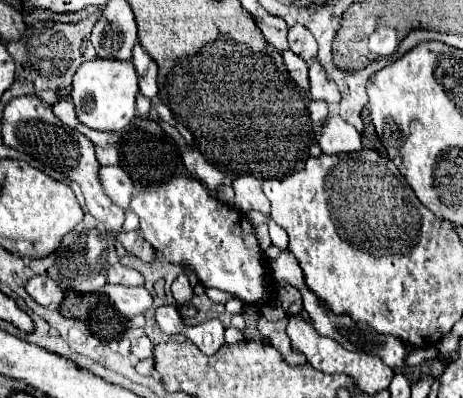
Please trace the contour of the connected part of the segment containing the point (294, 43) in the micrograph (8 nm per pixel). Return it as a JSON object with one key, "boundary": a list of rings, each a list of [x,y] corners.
{"boundary":[[[294,25],[288,31],[288,43],[290,43],[290,51],[294,51],[296,55],[300,55],[306,63],[312,61],[316,57],[316,39],[314,35],[304,27],[304,25]]]}

